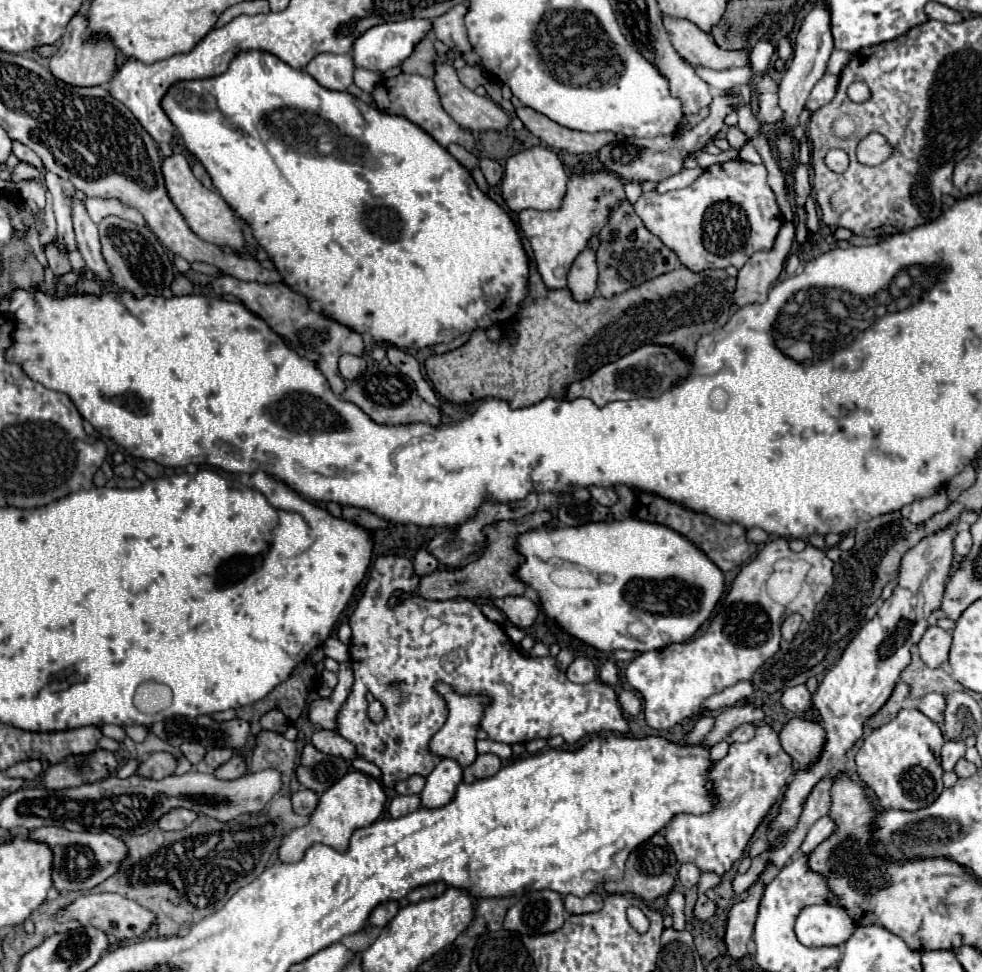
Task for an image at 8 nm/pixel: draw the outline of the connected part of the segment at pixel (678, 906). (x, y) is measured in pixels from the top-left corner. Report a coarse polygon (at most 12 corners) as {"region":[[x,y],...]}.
{"region":[[676,891],[668,895],[672,909],[674,929],[682,931],[684,919],[684,897]]}

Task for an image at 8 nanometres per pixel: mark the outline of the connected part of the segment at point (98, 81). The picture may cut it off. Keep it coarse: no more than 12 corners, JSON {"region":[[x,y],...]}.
{"region":[[72,17],[50,71],[74,87],[106,85],[116,73],[108,37],[90,39]]}

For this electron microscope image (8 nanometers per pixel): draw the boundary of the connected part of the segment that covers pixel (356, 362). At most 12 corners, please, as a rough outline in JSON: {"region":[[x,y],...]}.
{"region":[[342,355],[340,375],[348,381],[366,369],[364,357]]}

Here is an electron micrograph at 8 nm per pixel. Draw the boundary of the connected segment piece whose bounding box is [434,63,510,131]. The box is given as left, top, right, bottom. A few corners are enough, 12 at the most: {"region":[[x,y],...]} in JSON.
{"region":[[436,63],[442,107],[470,131],[506,131],[508,115]]}

